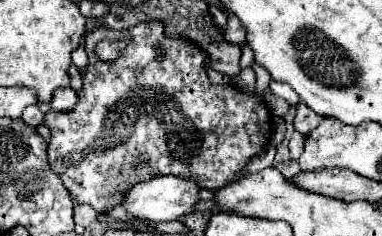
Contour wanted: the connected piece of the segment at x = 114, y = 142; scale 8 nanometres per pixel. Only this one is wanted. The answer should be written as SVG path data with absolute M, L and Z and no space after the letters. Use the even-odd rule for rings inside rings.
M160 20L136 24L128 30L110 30L106 26L94 28L94 32L84 38L88 66L80 70L84 84L78 92L76 106L64 112L50 110L44 116L44 126L52 132L48 142L50 168L60 176L74 202L90 204L98 214L106 214L108 210L122 206L122 196L126 196L130 184L138 184L138 180L150 180L154 176L174 174L196 180L204 188L222 188L224 184L236 180L246 162L254 154L262 152L270 140L272 118L264 100L232 86L210 84L204 68L206 52L190 40L168 38L162 32L164 24ZM106 38L130 38L124 54L112 64L102 62L94 54L96 44ZM158 46L164 46L164 60L158 60L156 56Z

